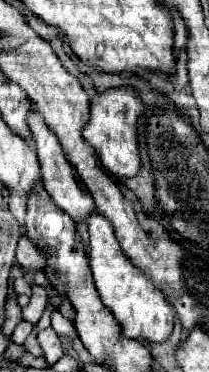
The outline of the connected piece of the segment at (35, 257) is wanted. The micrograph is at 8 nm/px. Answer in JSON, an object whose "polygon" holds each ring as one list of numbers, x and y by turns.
{"polygon":[[23,233,19,243,17,243,17,261,23,269,25,279,31,283,31,287,35,287,35,273,43,271,47,267,47,255]]}

